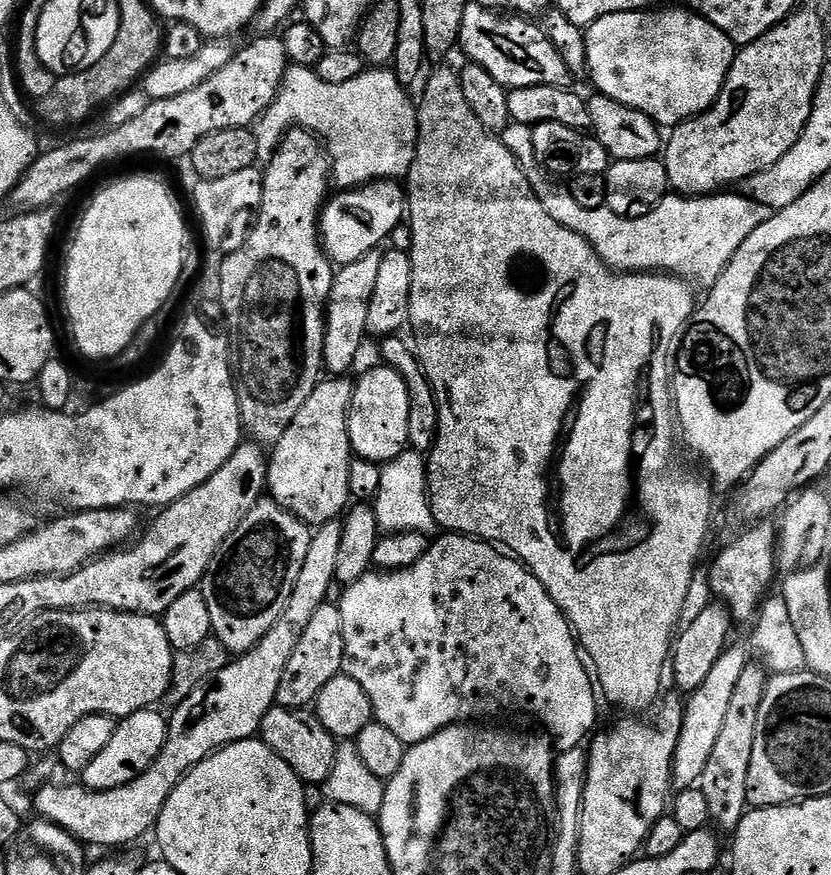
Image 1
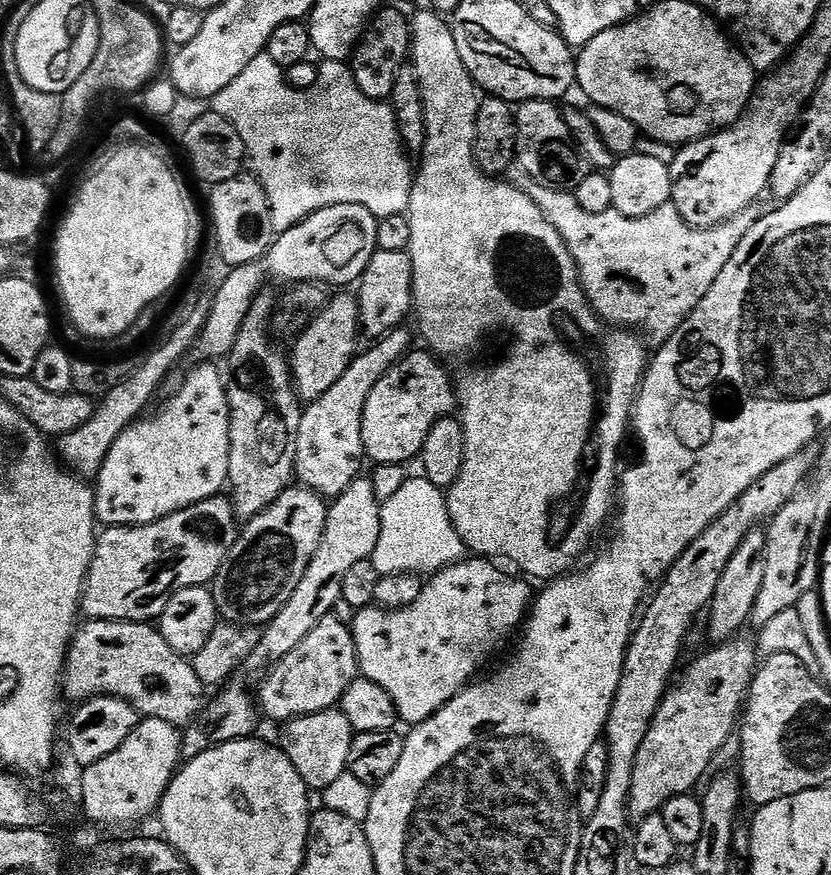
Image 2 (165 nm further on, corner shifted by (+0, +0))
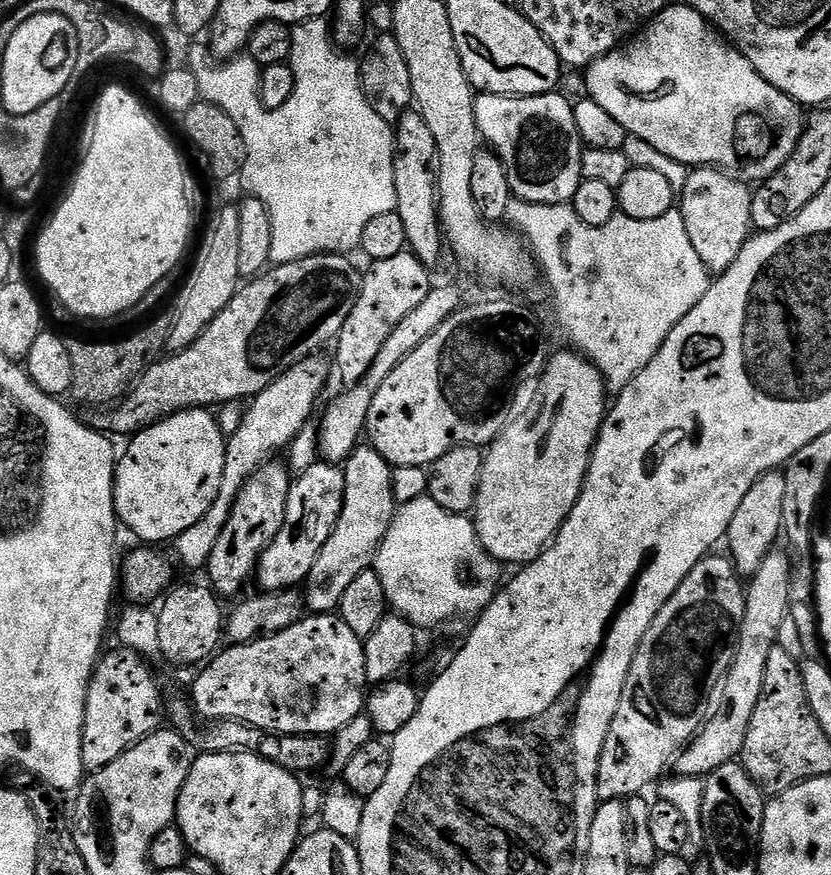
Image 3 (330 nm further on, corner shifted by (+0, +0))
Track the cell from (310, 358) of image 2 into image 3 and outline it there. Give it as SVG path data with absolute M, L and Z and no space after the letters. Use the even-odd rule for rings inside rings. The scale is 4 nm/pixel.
M317 354L298 362L298 366L290 366L290 370L270 382L266 390L251 397L247 405L248 412L246 408L241 415L238 430L234 430L226 440L226 466L222 470L222 486L218 490L218 498L214 498L210 510L206 510L206 514L202 514L202 518L198 518L198 522L194 522L190 530L176 537L174 547L177 561L180 559L188 568L203 569L207 565L210 550L214 550L242 486L246 486L246 482L259 470L260 465L273 459L272 452L279 448L287 449L296 435L309 425L311 420L308 419L320 400L320 391L328 384L328 372L330 376L329 361L327 364L322 357L323 355Z

